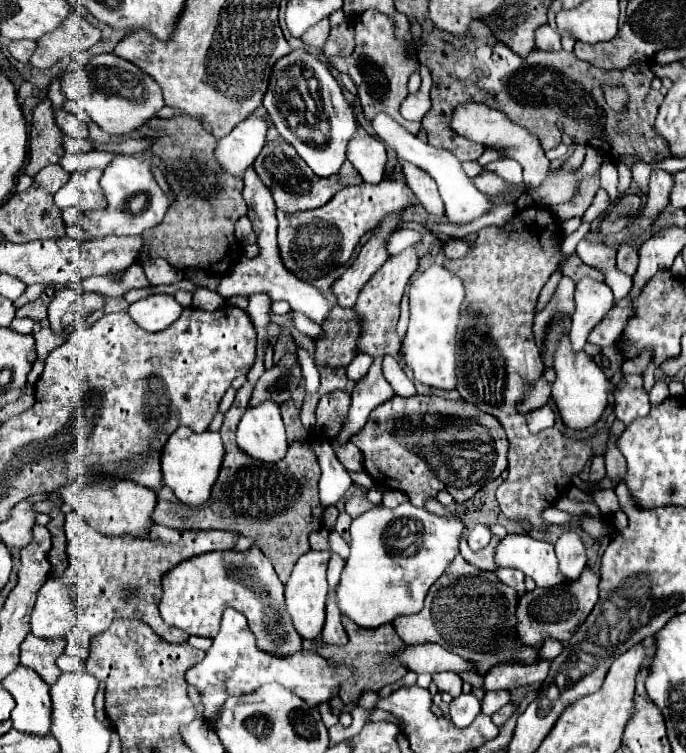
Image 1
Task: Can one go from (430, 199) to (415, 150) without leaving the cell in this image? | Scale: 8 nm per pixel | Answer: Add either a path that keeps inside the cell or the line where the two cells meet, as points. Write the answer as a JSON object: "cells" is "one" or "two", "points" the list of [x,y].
{"cells":"two","points":[[401,163],[411,162],[432,175],[443,200],[445,214]]}

